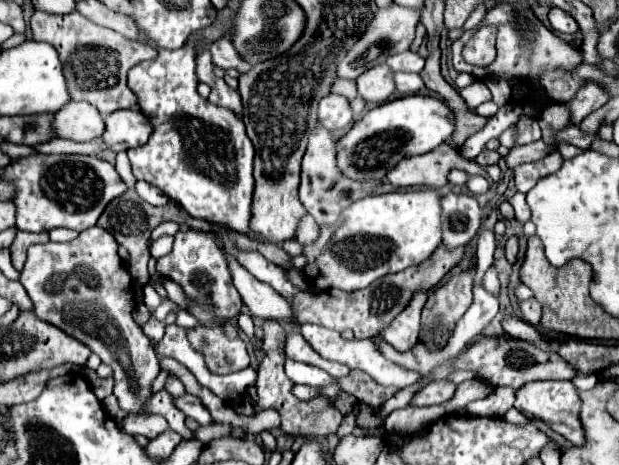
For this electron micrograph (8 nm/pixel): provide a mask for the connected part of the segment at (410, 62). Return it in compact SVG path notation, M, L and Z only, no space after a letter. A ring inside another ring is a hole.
M410 50L390 56L386 62L394 72L416 72L418 74L424 68L424 58L416 52L410 52Z

